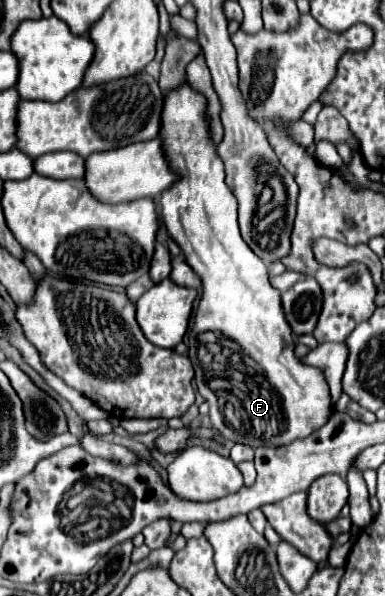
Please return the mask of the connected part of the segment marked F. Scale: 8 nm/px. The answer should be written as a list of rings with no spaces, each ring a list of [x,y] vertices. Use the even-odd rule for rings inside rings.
[[[187,81],[179,83],[175,89],[169,89],[165,91],[165,99],[163,99],[163,113],[161,113],[161,129],[159,129],[159,139],[161,139],[161,145],[163,145],[163,151],[165,151],[165,159],[171,167],[171,171],[177,175],[177,181],[165,189],[161,193],[161,199],[159,199],[159,205],[161,205],[161,215],[163,215],[163,221],[165,221],[165,227],[169,231],[169,237],[181,247],[181,253],[185,255],[185,261],[187,265],[197,273],[197,277],[201,279],[201,287],[203,287],[203,293],[201,293],[201,299],[199,299],[199,307],[195,311],[195,321],[193,321],[193,327],[191,327],[191,333],[189,333],[189,359],[195,367],[195,385],[197,385],[197,391],[199,395],[209,403],[209,419],[211,419],[211,427],[225,439],[233,441],[233,443],[243,443],[243,445],[251,445],[251,447],[279,447],[279,445],[289,445],[291,441],[295,439],[303,439],[303,437],[309,437],[311,433],[315,433],[317,429],[321,429],[321,425],[325,425],[331,417],[331,411],[333,411],[333,403],[331,403],[331,393],[329,393],[329,385],[325,381],[325,375],[321,369],[313,367],[313,365],[305,365],[297,355],[295,355],[295,337],[293,337],[293,331],[291,331],[291,325],[285,321],[285,313],[283,313],[283,305],[281,305],[281,295],[279,291],[269,283],[269,277],[267,277],[267,265],[249,249],[249,245],[243,241],[243,237],[239,235],[239,225],[237,225],[237,199],[233,197],[231,189],[227,187],[225,183],[225,167],[221,163],[221,157],[217,155],[217,145],[213,143],[213,137],[211,137],[211,127],[209,127],[209,115],[207,115],[207,101],[205,101],[205,95],[203,93],[197,93],[197,89],[193,89]],[[204,332],[221,333],[221,335],[227,336],[233,341],[237,341],[241,345],[241,353],[203,353],[203,337]],[[203,365],[229,365],[225,371],[221,373],[207,373],[203,371]]]

